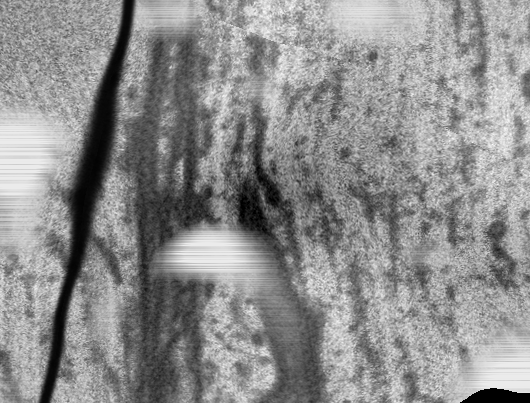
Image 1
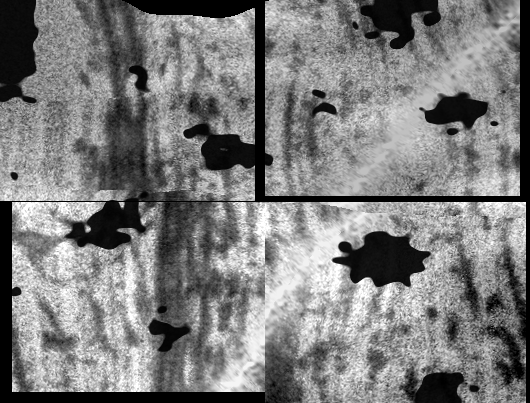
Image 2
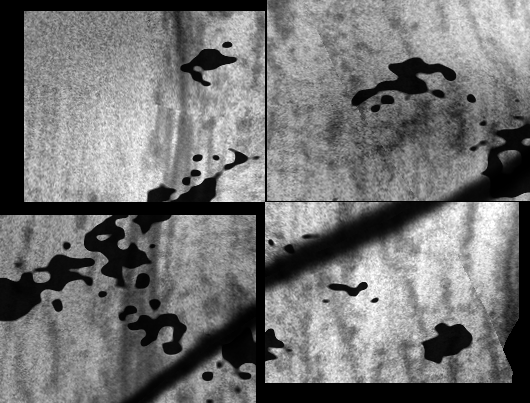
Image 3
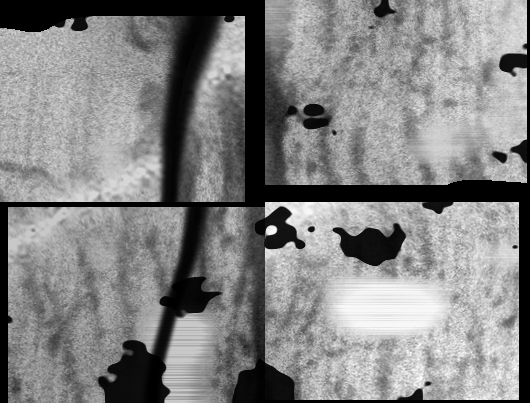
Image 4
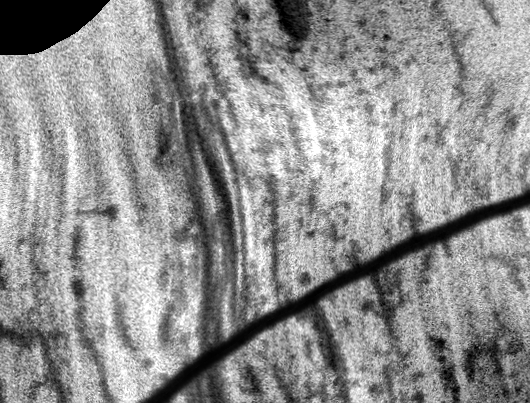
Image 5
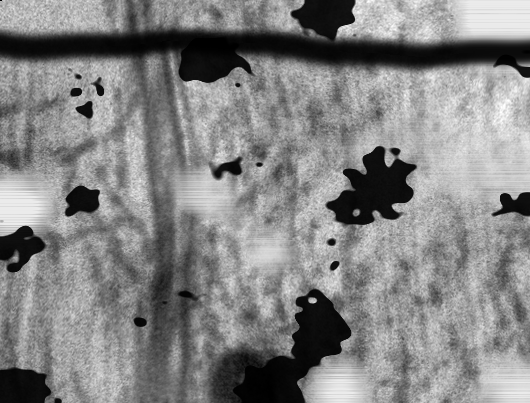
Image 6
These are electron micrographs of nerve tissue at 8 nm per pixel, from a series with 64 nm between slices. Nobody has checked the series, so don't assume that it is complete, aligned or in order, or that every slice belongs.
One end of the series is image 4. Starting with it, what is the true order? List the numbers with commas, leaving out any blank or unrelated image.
4, 1, 2, 6, 5, 3

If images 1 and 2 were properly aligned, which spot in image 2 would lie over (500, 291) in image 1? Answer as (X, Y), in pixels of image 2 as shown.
(492, 365)

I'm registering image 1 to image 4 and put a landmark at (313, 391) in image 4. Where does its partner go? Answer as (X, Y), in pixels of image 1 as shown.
(323, 161)

